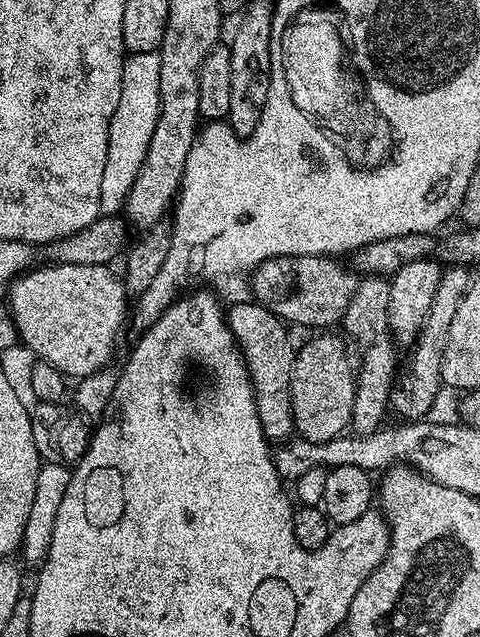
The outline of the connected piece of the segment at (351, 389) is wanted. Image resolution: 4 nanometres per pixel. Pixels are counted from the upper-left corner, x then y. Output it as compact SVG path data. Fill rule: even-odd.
M326 330L311 335L314 337L295 351L292 366L290 405L294 430L301 439L317 444L328 443L343 431L342 424L350 424L358 385L355 365L350 365L350 352L345 344L347 341L341 335L333 336L332 333Z

